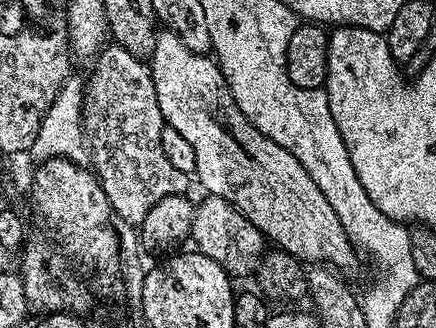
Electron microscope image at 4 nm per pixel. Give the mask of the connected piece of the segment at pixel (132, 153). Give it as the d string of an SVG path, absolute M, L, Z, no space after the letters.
M112 43L100 50L92 67L92 74L88 77L86 121L91 128L92 125L96 128L96 134L91 134L90 137L90 161L100 179L100 186L104 188L108 201L112 204L113 214L121 222L139 227L146 219L147 212L160 199L187 194L190 177L189 174L178 171L178 167L173 167L170 159L166 159L166 151L162 151L162 131L166 122L158 107L158 95L154 91L149 66L141 58L130 55L130 51L122 46Z

